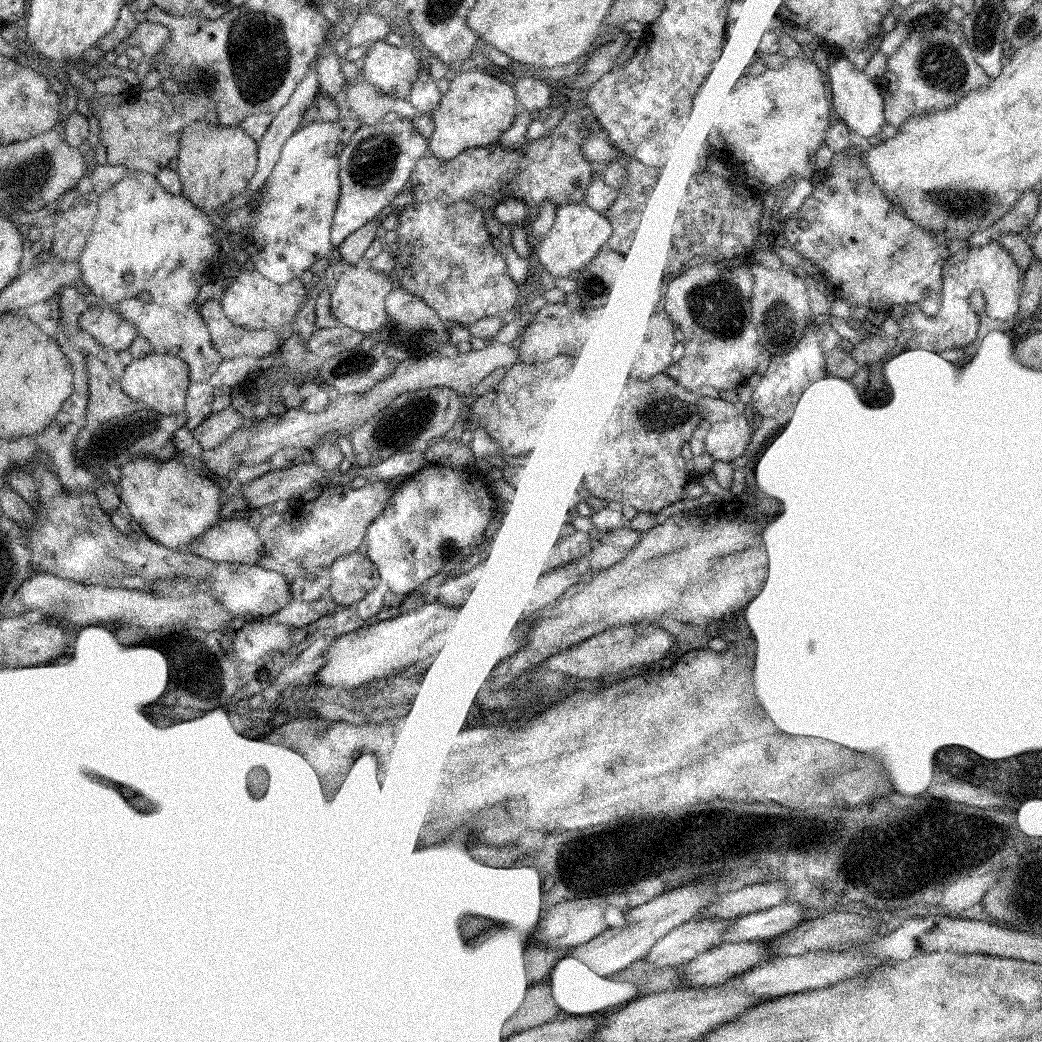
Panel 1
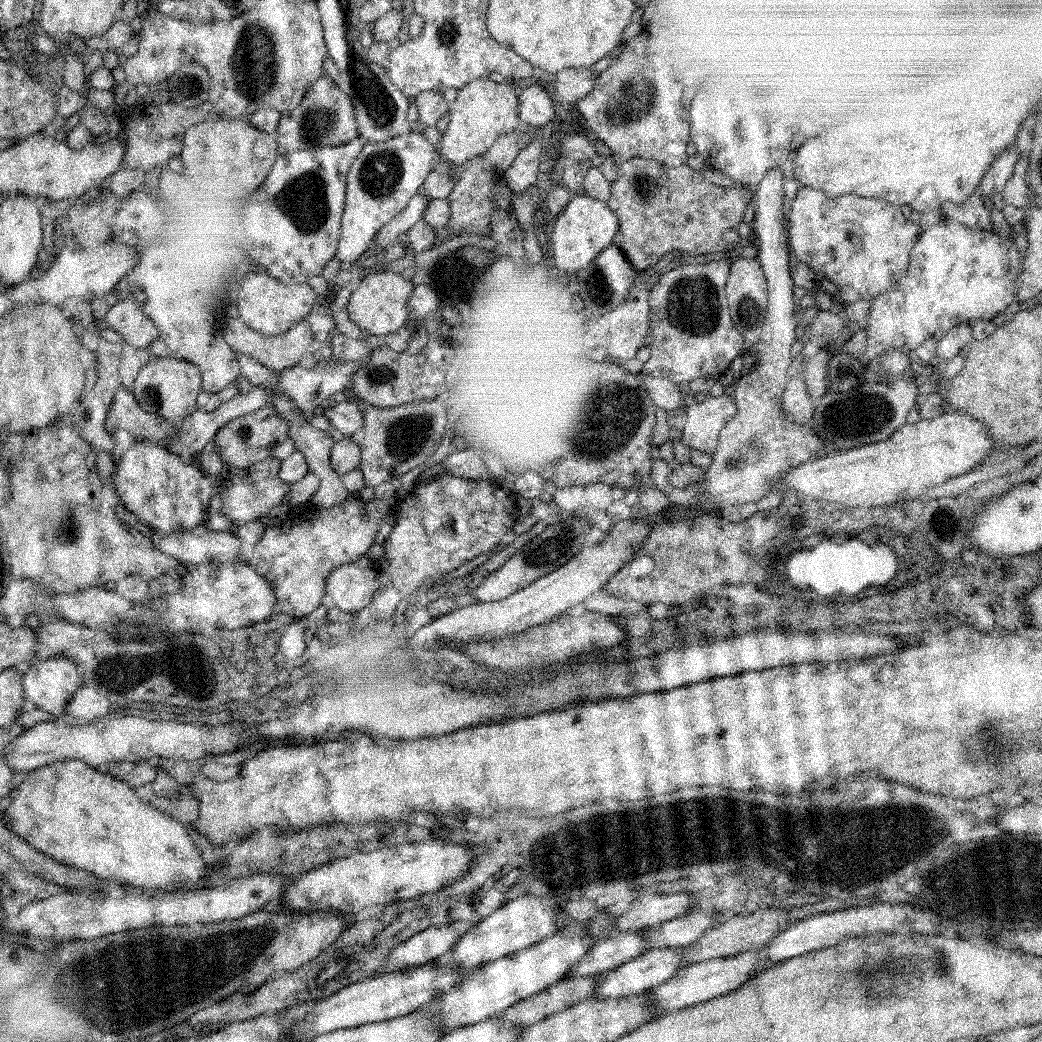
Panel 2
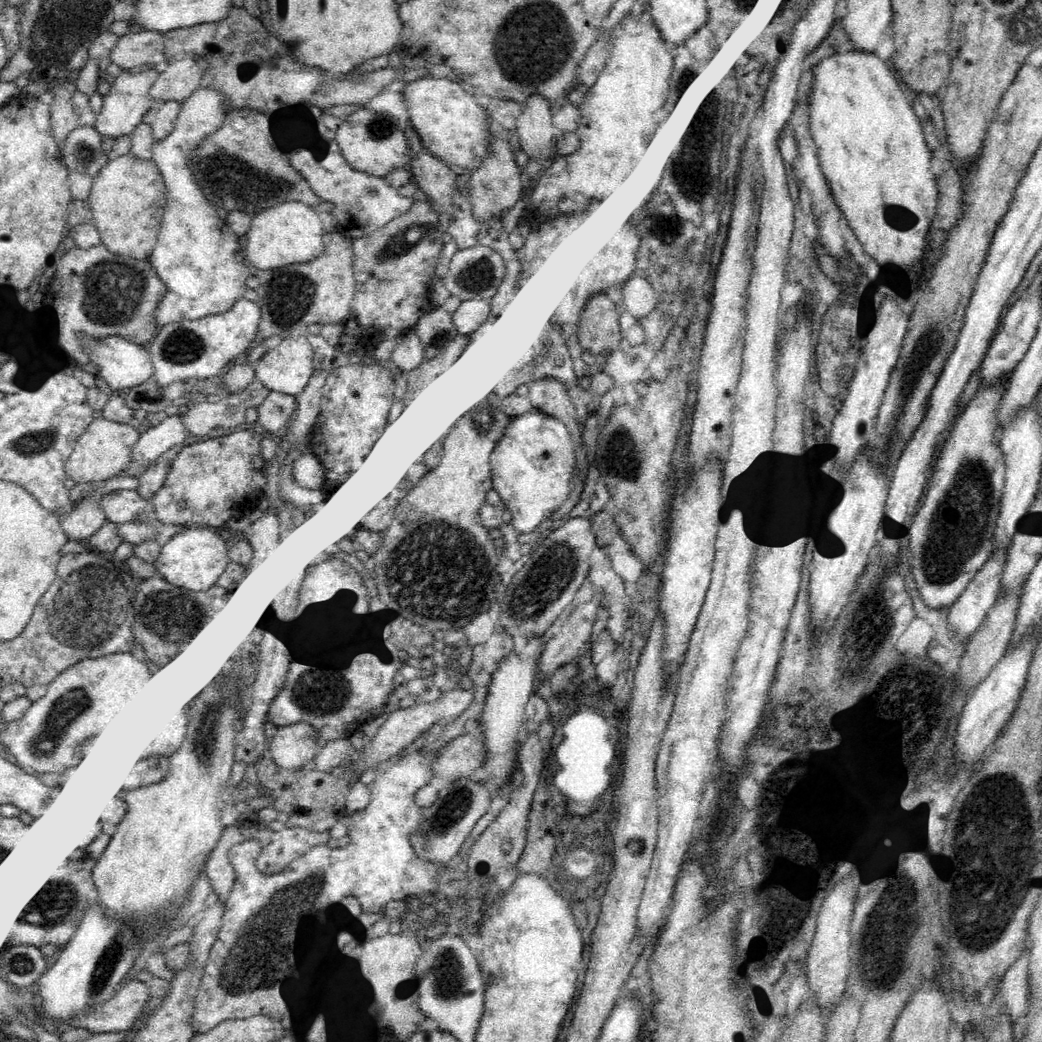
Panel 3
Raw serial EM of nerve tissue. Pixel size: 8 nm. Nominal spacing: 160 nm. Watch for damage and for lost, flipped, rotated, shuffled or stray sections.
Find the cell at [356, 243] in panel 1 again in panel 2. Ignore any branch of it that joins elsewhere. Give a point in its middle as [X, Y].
[407, 218]

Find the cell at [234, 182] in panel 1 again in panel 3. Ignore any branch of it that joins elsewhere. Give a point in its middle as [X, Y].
[128, 200]

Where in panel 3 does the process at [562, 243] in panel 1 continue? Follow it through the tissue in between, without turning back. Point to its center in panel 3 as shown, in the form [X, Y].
[196, 559]

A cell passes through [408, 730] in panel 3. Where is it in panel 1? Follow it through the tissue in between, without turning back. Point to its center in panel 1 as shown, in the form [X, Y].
[727, 442]

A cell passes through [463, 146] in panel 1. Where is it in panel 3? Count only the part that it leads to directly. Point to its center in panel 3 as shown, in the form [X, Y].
[106, 449]

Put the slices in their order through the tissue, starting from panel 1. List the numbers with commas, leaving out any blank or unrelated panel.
1, 2, 3

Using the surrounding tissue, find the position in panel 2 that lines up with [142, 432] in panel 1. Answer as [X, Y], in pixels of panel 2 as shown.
[158, 439]

